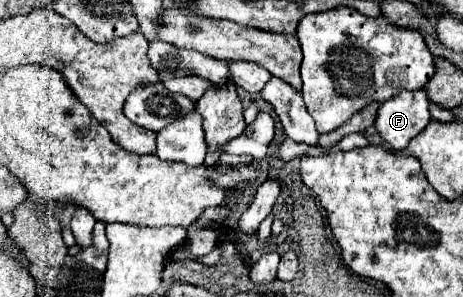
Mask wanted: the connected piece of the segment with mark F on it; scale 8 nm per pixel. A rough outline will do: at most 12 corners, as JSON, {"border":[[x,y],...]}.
{"border":[[424,89],[402,91],[378,109],[376,129],[392,149],[430,123]]}

